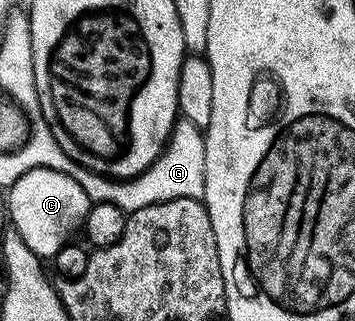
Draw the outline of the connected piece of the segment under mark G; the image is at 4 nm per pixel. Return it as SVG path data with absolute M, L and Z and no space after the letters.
M177 121L172 128L172 135L164 151L154 160L154 164L137 178L117 180L88 170L85 166L73 165L70 173L73 180L86 192L89 203L105 202L114 204L126 212L146 208L150 204L158 204L175 198L204 197L204 165L206 164L206 148L204 147L204 130L193 122Z

